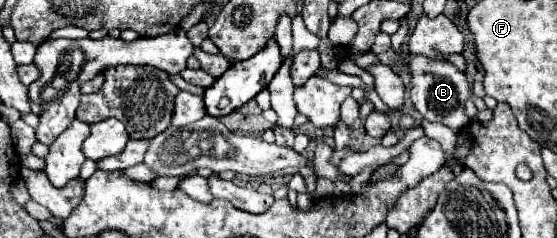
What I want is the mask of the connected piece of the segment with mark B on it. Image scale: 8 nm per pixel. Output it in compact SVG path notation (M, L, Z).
M408 19L400 21L400 29L392 35L392 49L396 53L404 53L404 63L410 71L410 95L412 95L412 103L414 107L422 113L424 119L428 121L438 121L448 125L452 131L460 131L462 127L466 127L468 117L464 115L464 103L470 97L470 85L466 81L466 75L456 69L452 63L442 61L442 59L430 59L430 57L418 57L412 55L408 49L404 49L404 41L408 35Z

